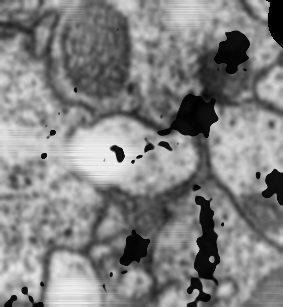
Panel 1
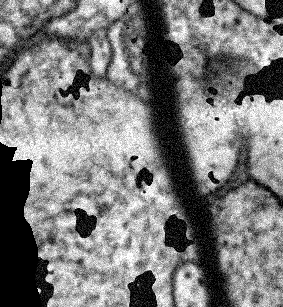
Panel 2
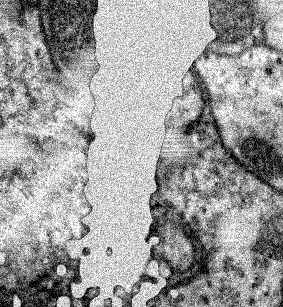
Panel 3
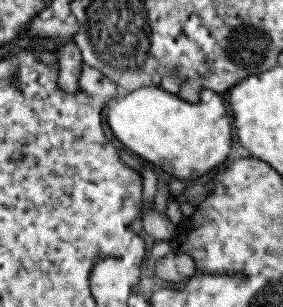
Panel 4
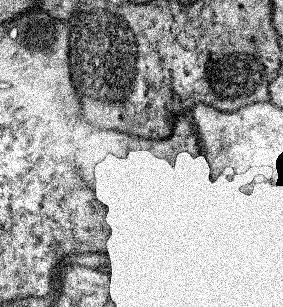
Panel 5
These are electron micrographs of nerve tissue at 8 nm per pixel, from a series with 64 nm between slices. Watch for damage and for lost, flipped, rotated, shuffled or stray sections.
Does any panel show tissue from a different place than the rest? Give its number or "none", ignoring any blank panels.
none

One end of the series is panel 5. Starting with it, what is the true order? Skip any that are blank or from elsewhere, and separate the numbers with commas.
5, 3, 1, 2, 4

